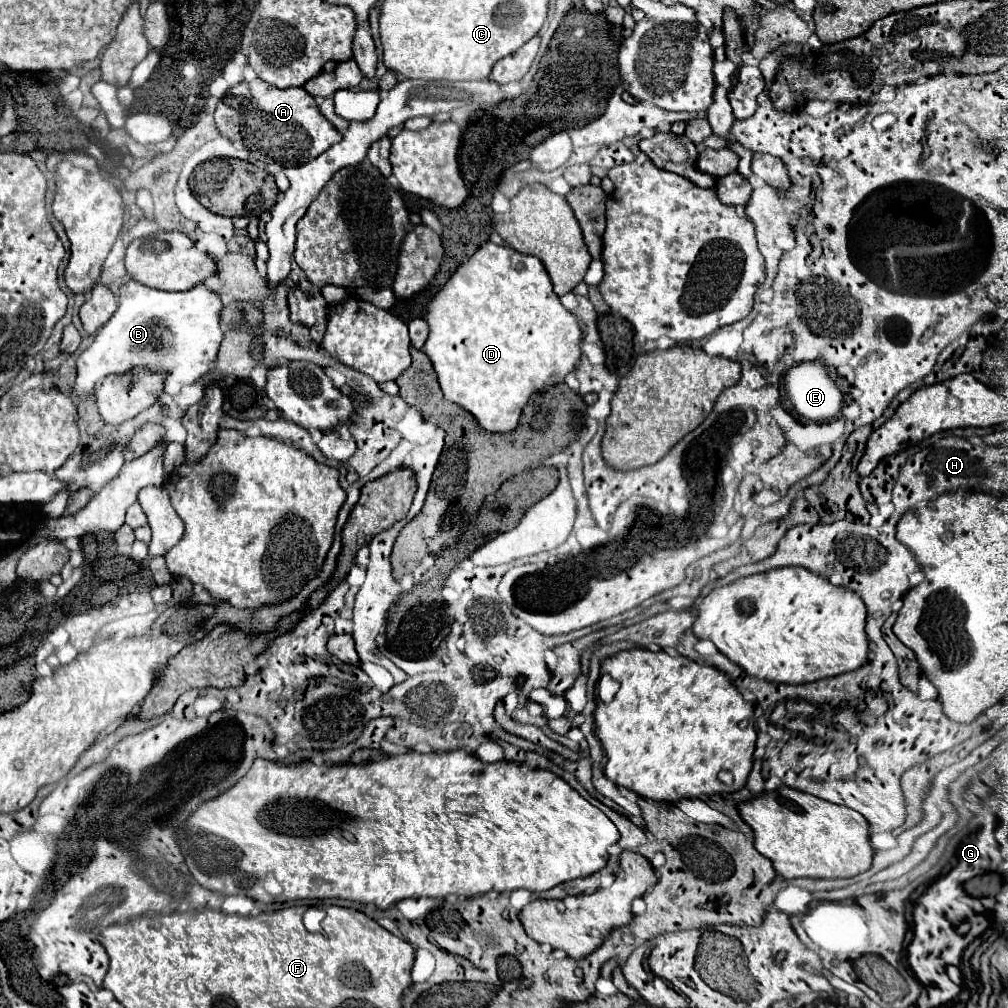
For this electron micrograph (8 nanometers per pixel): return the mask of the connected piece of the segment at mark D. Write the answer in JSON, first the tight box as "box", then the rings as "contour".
{"box":[424,241,582,433],"contour":[[[486,241],[428,305],[426,321],[430,335],[424,353],[432,359],[442,393],[448,401],[470,411],[478,423],[494,433],[508,433],[518,427],[520,413],[534,393],[544,393],[564,381],[582,357],[582,327],[574,313],[566,311],[552,291],[552,281],[540,259],[518,253],[512,247]]]}

